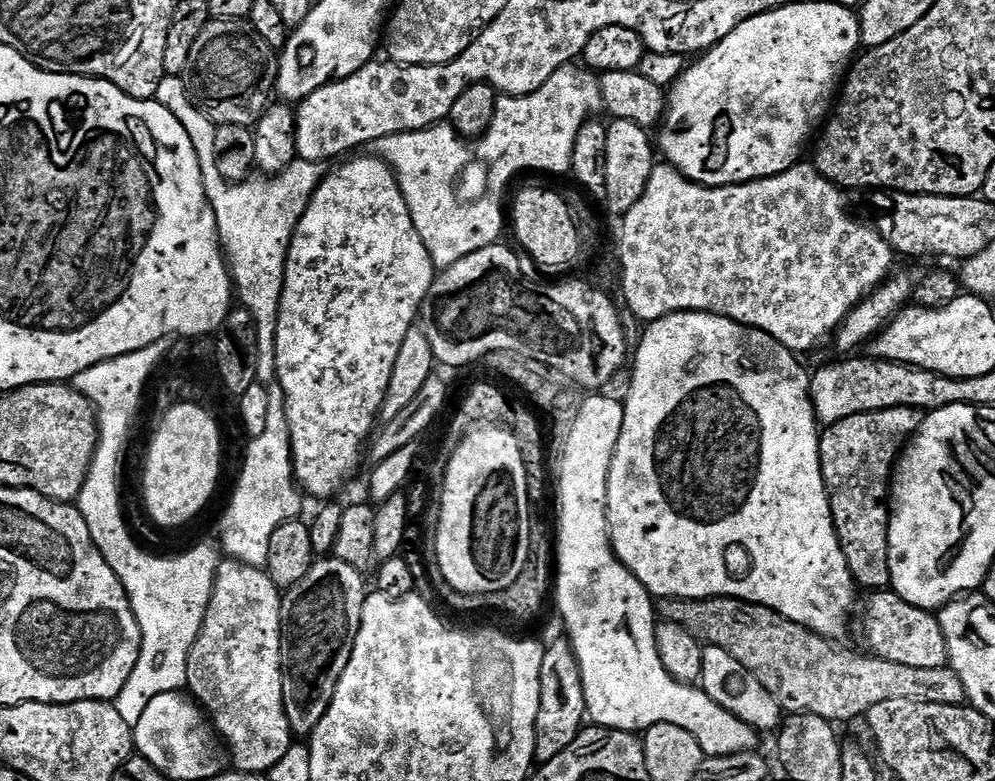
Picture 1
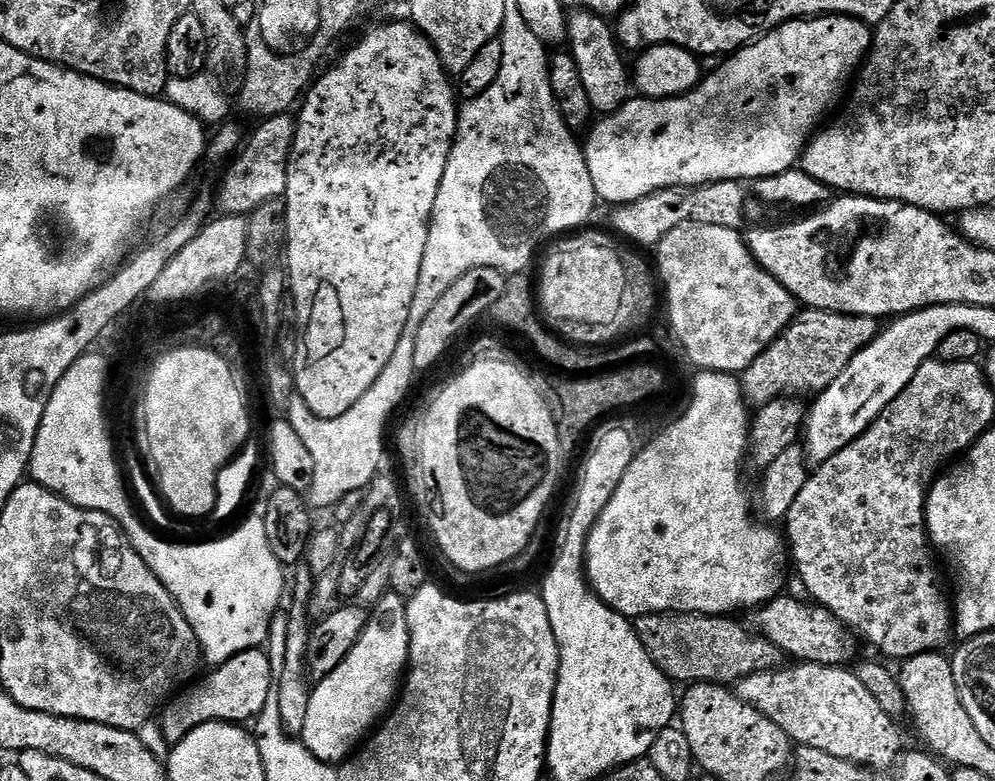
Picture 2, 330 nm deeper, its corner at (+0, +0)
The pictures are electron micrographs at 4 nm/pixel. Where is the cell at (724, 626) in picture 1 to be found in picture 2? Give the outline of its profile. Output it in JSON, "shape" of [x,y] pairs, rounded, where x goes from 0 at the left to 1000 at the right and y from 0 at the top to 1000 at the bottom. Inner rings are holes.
{"shape":[[[658,784],[638,790],[637,803],[657,853],[661,853],[661,858],[665,858],[676,873],[689,871],[736,878],[759,860],[777,859],[786,845],[786,836],[770,816],[751,803],[748,805],[740,791],[732,789]]]}

